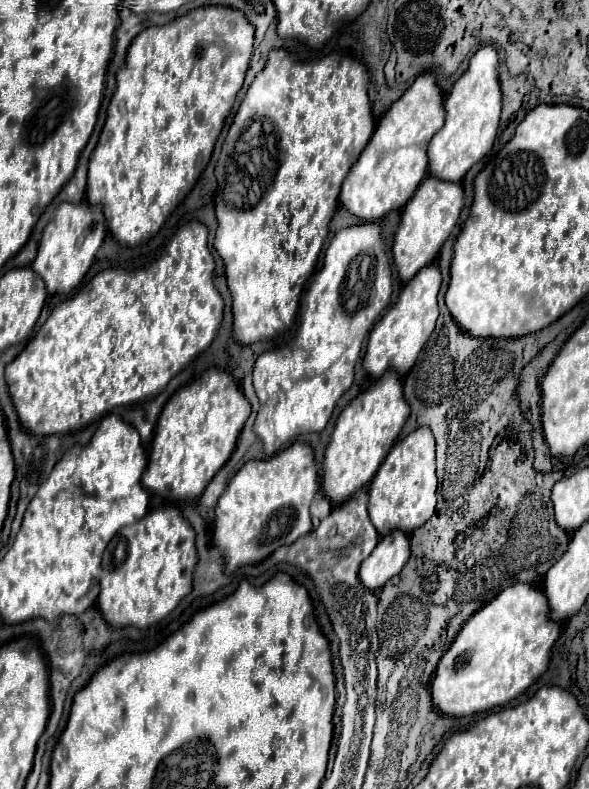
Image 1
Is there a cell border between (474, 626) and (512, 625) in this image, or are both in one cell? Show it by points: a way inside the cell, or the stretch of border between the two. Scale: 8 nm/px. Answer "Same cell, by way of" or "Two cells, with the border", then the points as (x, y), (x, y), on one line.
Same cell, by way of (494, 625)

